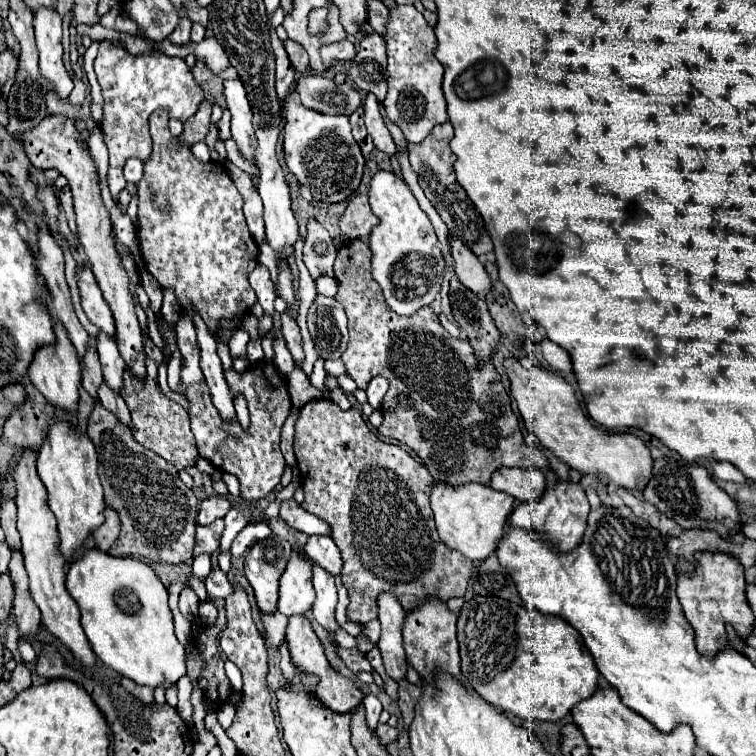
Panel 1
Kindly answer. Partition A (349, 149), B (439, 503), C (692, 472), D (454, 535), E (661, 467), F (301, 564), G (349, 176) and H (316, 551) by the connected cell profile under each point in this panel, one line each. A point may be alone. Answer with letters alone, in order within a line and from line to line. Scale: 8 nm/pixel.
A G
B D
C E
F
H

